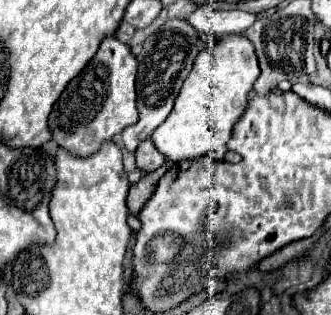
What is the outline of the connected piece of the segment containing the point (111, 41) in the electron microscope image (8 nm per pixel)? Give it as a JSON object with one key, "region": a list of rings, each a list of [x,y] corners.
{"region":[[[113,36],[105,38],[91,62],[67,84],[61,98],[55,102],[49,114],[53,142],[79,158],[87,158],[93,156],[103,142],[113,140],[115,134],[133,126],[139,118],[135,104],[135,78],[137,60],[131,54],[131,48]]]}

